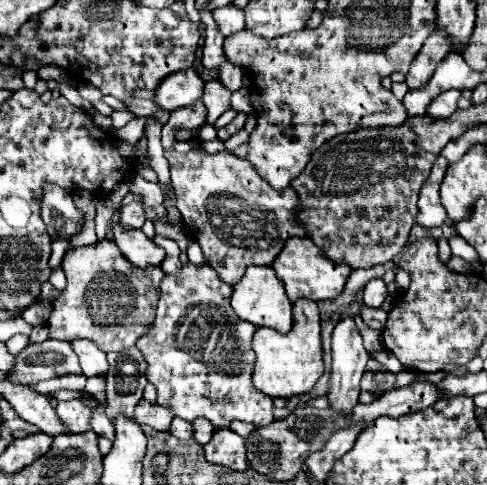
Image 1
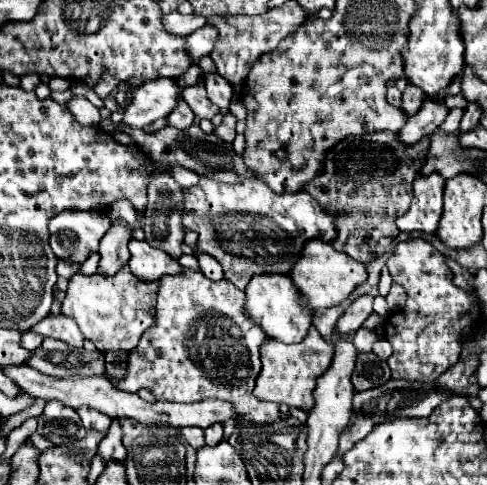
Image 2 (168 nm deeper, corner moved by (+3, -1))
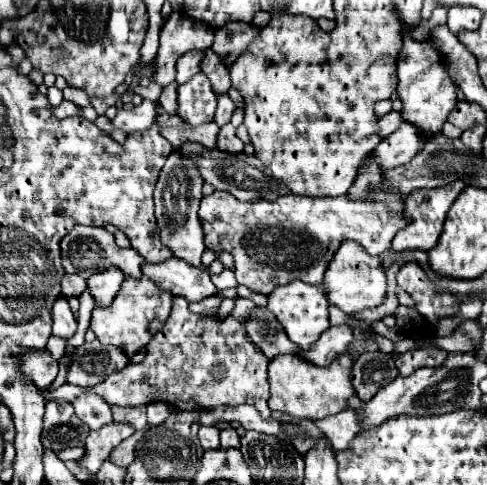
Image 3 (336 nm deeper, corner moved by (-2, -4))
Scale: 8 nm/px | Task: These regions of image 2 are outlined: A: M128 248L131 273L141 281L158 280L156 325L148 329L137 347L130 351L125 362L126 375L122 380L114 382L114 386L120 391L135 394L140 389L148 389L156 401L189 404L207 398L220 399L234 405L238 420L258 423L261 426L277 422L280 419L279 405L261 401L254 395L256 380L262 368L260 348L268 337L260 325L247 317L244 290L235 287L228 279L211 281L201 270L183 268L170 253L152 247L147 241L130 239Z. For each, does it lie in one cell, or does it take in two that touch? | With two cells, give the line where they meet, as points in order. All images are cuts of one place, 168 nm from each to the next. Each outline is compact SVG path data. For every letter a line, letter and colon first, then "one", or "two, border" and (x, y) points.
A: two, border (184, 268), (179, 275), (164, 275), (158, 280)

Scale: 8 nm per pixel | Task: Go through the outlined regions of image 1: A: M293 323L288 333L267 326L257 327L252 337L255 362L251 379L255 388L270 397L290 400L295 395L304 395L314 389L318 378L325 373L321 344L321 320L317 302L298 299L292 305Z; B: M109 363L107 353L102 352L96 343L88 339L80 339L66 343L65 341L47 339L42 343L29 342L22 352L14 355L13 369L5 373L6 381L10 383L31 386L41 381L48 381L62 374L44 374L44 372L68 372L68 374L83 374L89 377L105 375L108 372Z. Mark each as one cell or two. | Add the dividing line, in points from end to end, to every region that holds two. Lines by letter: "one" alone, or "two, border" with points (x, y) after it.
A: one
B: two, border (71, 343), (77, 357), (82, 371)

